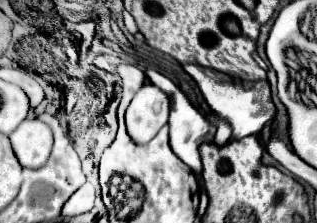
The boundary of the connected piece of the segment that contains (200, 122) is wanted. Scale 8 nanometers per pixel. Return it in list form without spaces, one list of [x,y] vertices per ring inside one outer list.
[[[149,68],[147,72],[147,78],[151,84],[155,84],[157,88],[161,88],[169,100],[171,100],[171,116],[169,116],[169,146],[171,150],[199,176],[201,174],[201,158],[199,158],[199,144],[201,142],[211,142],[213,140],[213,134],[215,134],[215,126],[189,102],[189,98],[163,74],[159,74],[157,70]]]

